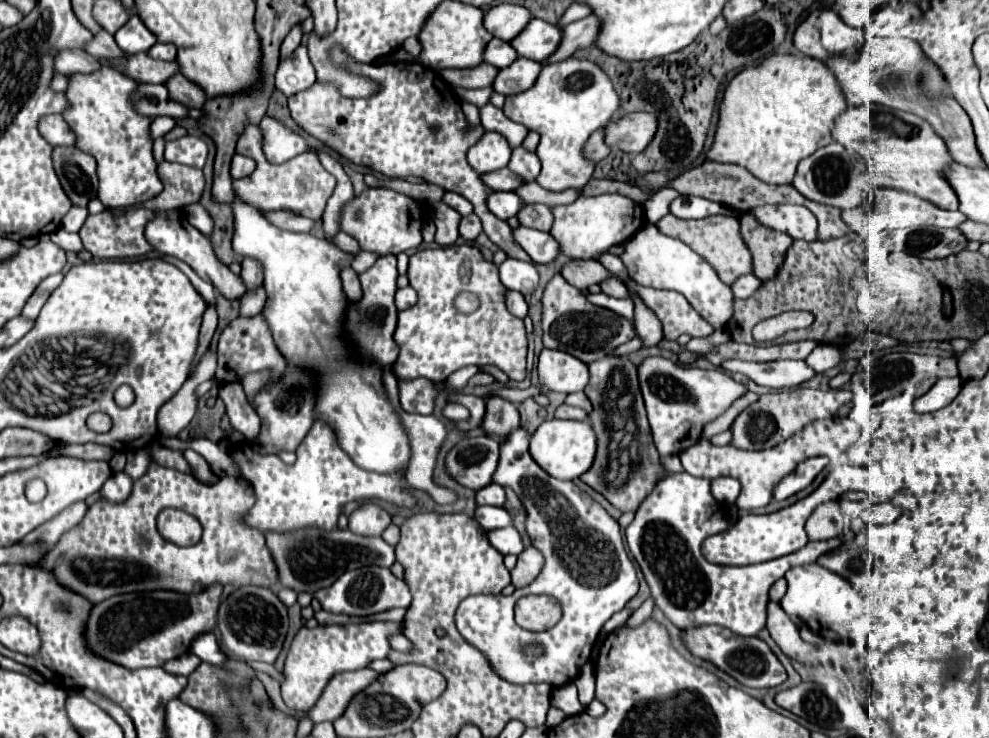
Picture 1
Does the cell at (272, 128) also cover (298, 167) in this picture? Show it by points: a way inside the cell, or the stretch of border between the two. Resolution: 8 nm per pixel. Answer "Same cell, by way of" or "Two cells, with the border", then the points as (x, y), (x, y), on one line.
Two cells, with the border (260, 123), (261, 130), (263, 131), (263, 152), (271, 164), (279, 165), (296, 158), (299, 154), (311, 151)

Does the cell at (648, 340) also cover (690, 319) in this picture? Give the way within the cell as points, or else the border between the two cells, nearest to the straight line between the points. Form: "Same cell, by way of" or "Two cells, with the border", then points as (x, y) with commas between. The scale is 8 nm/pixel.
Two cells, with the border (631, 294), (639, 295), (642, 298), (642, 301), (646, 304), (646, 307), (649, 307), (659, 317), (659, 320), (663, 325), (664, 338)

